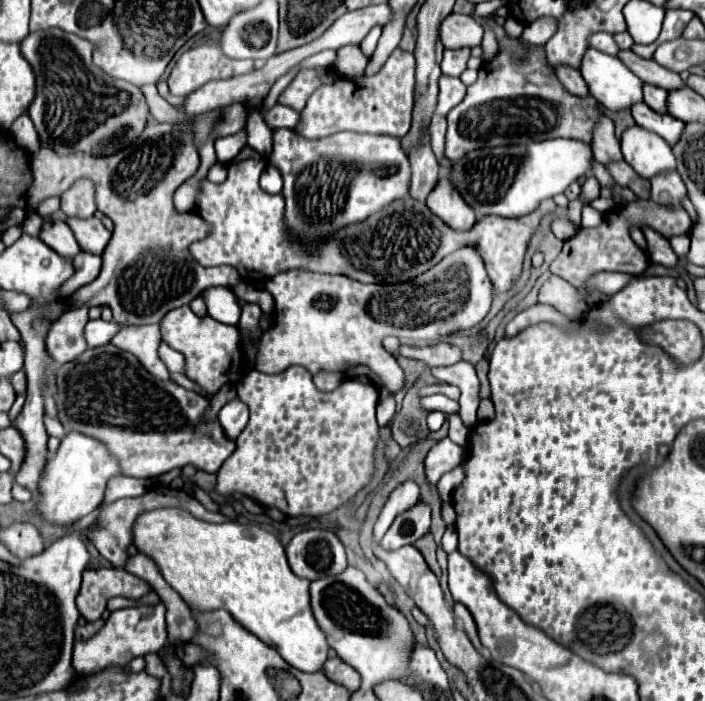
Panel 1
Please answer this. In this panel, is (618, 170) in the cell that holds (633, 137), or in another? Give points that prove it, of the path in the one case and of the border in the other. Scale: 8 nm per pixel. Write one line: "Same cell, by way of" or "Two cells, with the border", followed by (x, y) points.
Two cells, with the border (623, 159), (626, 162), (628, 162), (628, 164), (630, 164), (630, 166), (632, 166), (632, 168), (634, 168), (635, 171), (637, 171), (639, 177)

